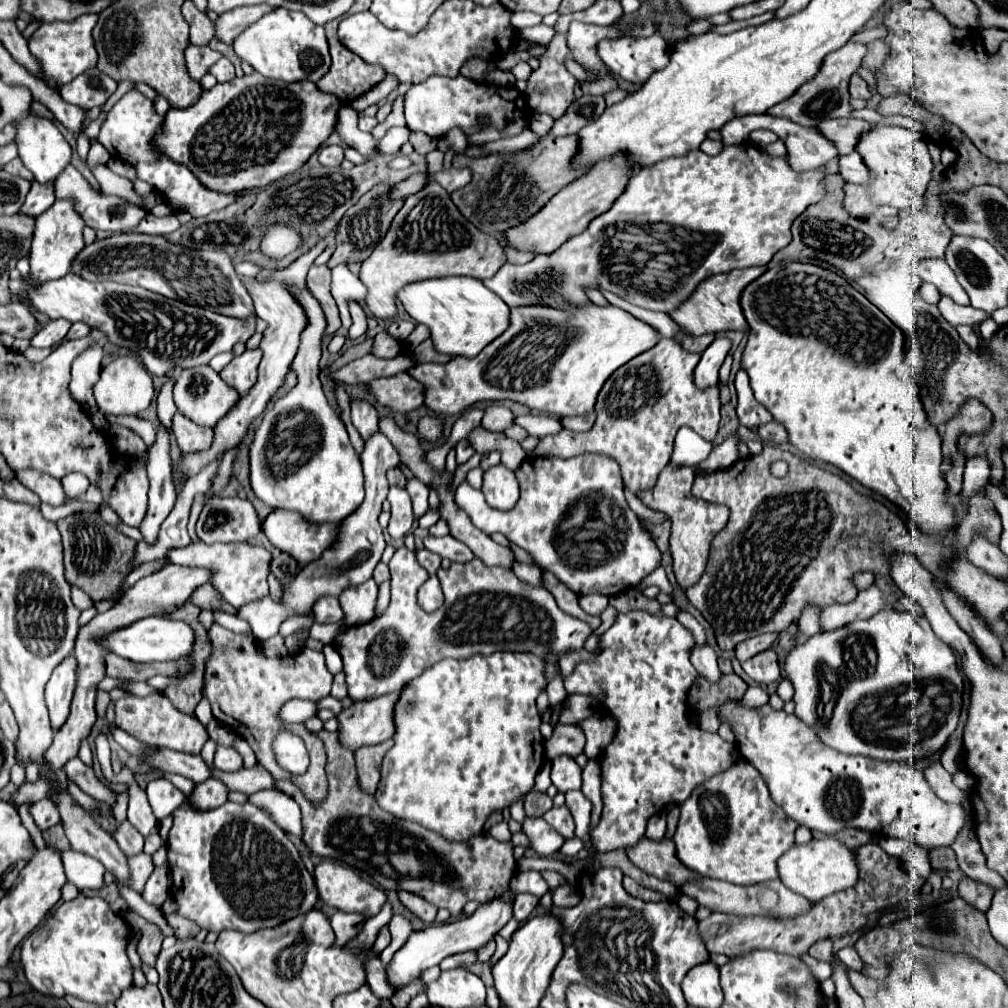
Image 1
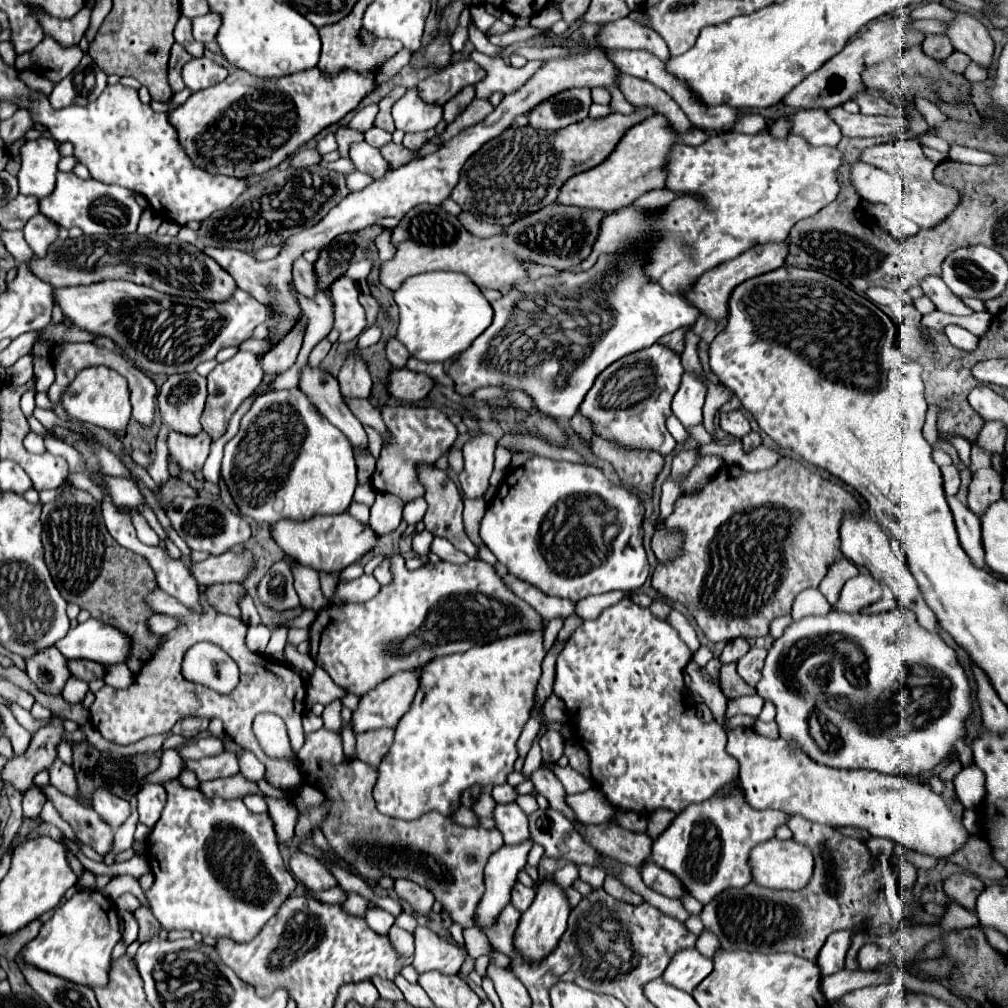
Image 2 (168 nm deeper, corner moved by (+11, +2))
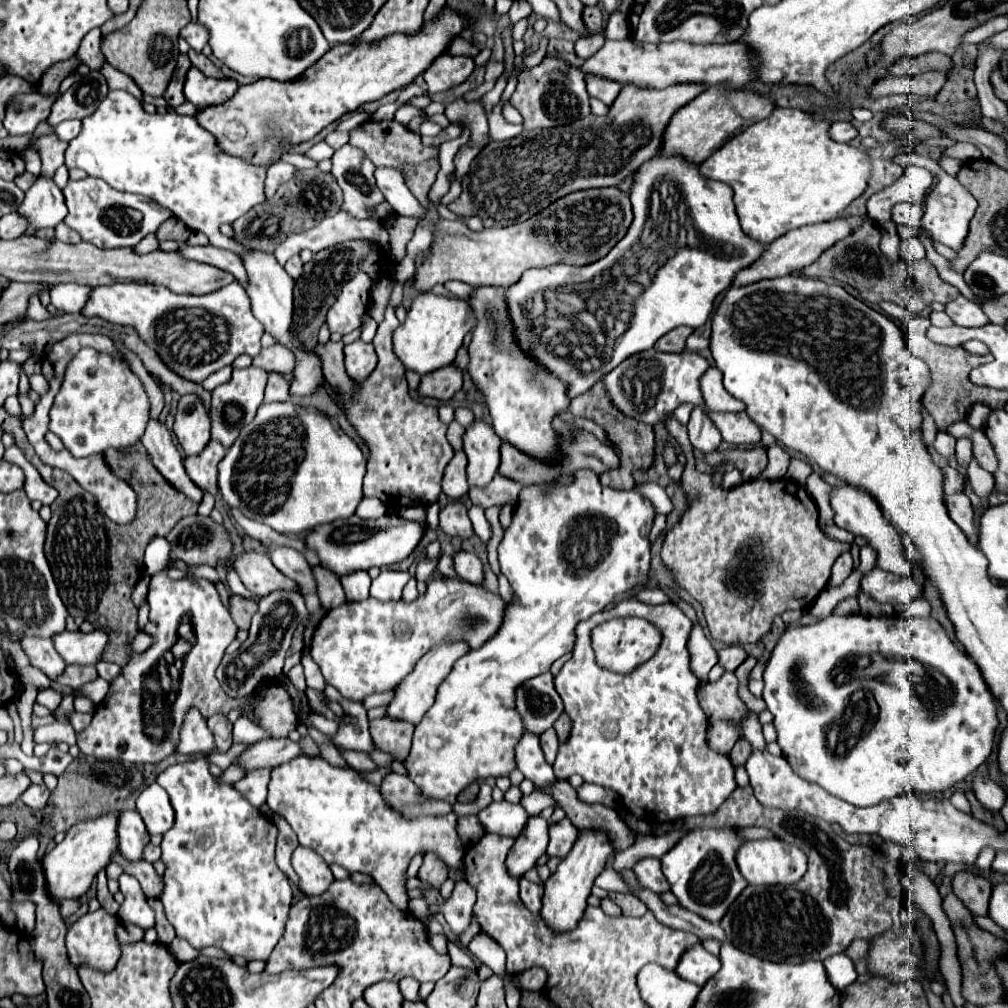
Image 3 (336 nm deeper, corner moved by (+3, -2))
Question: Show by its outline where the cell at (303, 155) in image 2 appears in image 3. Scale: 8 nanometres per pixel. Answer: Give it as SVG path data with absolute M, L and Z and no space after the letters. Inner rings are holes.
M276 162L268 168L268 176L266 176L266 198L270 198L278 186L290 178L294 178L296 174L296 166L286 164L286 162Z

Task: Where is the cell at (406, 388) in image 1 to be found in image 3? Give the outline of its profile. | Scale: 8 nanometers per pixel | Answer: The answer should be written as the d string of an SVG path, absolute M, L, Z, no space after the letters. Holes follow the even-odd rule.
M450 364L436 372L424 374L418 384L418 394L424 398L436 398L448 402L460 388L462 388L462 370Z

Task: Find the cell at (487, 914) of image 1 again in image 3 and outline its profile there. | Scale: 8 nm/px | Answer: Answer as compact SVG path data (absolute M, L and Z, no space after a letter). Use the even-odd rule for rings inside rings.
M532 816L528 820L528 828L524 828L522 836L516 838L512 850L506 856L508 874L514 878L522 878L528 870L536 868L538 858L548 848L548 822Z

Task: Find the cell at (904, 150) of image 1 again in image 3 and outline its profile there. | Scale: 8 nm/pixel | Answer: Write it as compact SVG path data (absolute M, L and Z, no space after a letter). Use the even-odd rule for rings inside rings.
M902 154L902 156L896 156L894 158L896 164L900 166L922 166L926 170L932 172L934 178L938 178L938 184L926 194L926 200L924 200L924 216L922 216L922 230L928 232L934 240L950 246L952 250L958 250L960 244L964 242L966 234L968 234L968 222L972 220L974 212L976 212L976 206L978 202L974 200L974 196L950 174L946 174L942 170L942 166L932 160L930 156L924 156L924 154Z

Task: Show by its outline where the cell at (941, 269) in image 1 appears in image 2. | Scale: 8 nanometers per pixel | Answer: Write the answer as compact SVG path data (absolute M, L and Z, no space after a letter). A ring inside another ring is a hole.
M930 276L922 282L922 290L924 294L936 304L936 308L940 312L948 312L948 314L956 314L956 316L964 316L970 314L972 310L944 284L942 278Z

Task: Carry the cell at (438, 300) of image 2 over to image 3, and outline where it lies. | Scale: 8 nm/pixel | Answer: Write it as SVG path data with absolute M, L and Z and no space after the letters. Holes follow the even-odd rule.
M422 292L412 302L412 308L406 314L406 320L394 332L394 352L404 362L406 368L418 374L434 372L438 368L452 364L458 348L462 346L464 336L474 330L476 322L478 322L476 314L466 300Z

